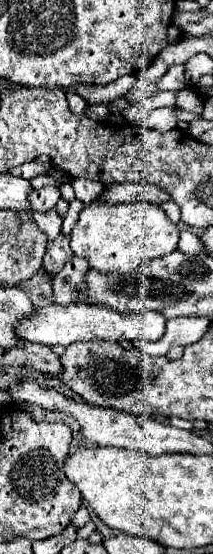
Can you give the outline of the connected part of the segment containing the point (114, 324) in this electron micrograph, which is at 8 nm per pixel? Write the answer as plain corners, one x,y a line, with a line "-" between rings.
45,305
39,307
39,313
35,317
29,317
27,321
19,323
19,337
31,343
43,343
43,345
71,345
75,341
135,341
135,339
147,339
157,341
165,333
165,315
157,311
145,311
145,313
121,313
107,305

